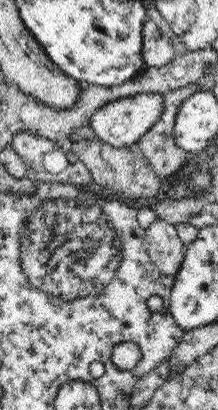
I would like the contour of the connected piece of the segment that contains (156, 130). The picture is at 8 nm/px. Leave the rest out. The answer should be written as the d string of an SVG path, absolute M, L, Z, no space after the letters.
M193 83L163 96L161 116L137 142L161 181L177 174L191 157L195 158L195 155L177 146L173 139L173 126L181 103L199 90L199 84Z

